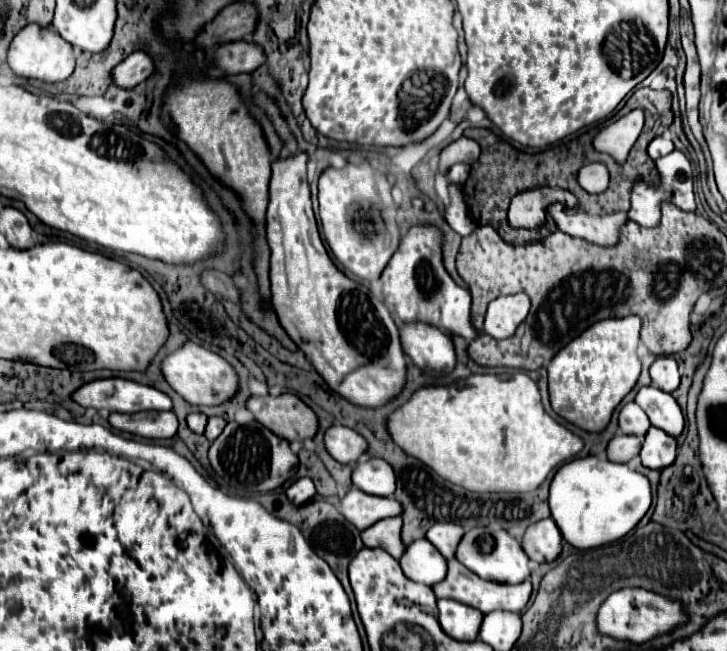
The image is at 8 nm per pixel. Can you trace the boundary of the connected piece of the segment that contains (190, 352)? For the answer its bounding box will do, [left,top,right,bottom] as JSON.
[161,342,237,406]

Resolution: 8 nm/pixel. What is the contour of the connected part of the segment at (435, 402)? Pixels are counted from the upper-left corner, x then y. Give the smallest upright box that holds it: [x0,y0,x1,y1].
[389,372,583,492]

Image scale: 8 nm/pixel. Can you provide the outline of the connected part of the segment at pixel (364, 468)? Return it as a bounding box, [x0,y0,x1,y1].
[353,458,395,496]

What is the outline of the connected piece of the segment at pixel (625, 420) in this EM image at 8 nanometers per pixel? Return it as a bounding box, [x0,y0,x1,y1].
[619,402,651,436]

